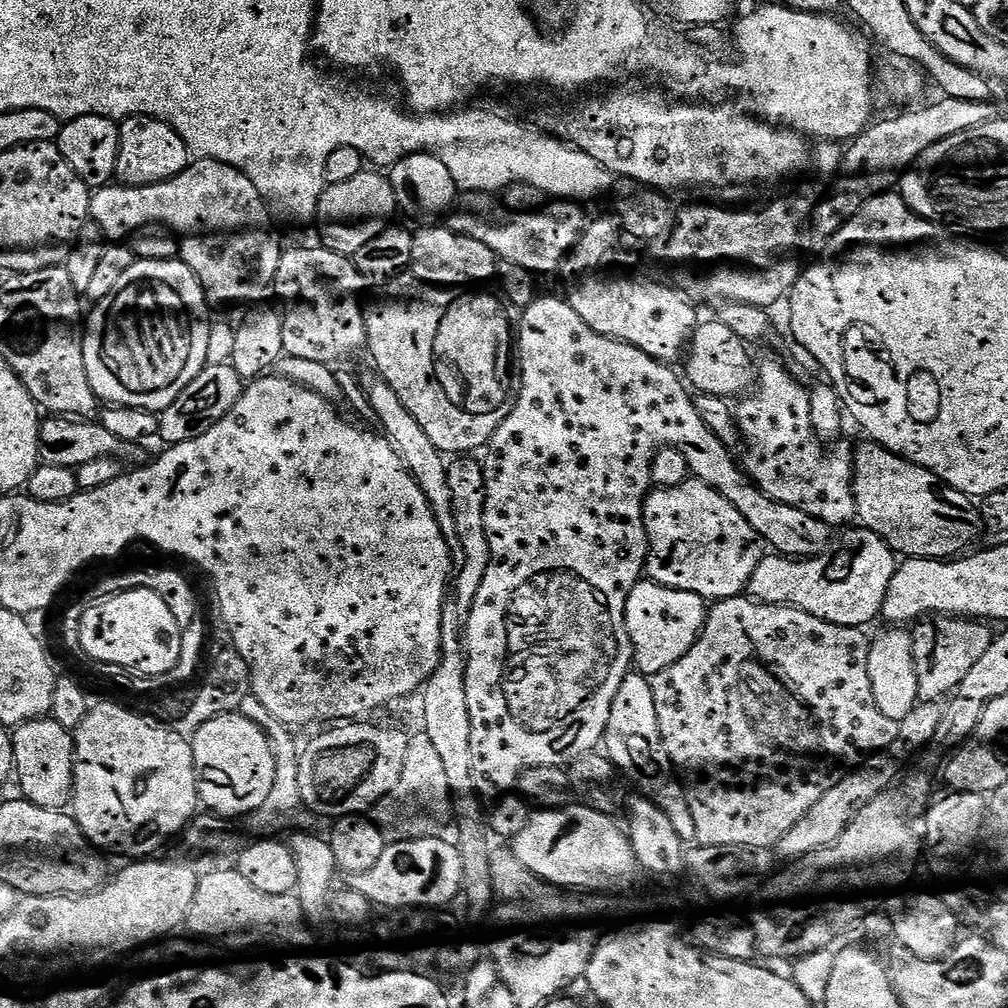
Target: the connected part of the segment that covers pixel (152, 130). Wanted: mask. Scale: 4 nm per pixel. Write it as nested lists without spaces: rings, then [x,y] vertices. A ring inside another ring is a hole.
[[[130,116],[119,125],[120,145],[116,176],[119,183],[157,184],[169,180],[187,168],[190,163],[190,150],[176,133],[175,127],[154,116]]]

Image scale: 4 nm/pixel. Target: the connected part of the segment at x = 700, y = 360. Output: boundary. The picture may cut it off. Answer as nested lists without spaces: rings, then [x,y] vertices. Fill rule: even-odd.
[[[712,318],[705,324],[704,321],[697,323],[696,330],[692,333],[690,351],[686,356],[686,361],[688,360],[687,383],[693,389],[696,387],[697,393],[705,392],[725,398],[733,398],[732,396],[736,395],[739,397],[747,393],[754,380],[754,368],[751,358],[748,357],[748,348],[746,341],[738,338],[734,330],[722,326],[719,318]]]

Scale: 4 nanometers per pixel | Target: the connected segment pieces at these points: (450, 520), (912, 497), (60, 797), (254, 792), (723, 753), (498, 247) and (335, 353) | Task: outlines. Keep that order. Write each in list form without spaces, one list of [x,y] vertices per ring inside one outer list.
[[[373,376],[365,384],[368,389],[368,400],[370,406],[378,418],[383,433],[395,445],[398,453],[404,459],[404,464],[408,472],[415,478],[419,488],[426,494],[427,501],[434,510],[435,520],[438,522],[439,529],[442,530],[442,536],[446,538],[447,550],[449,552],[449,561],[453,567],[460,567],[465,561],[462,541],[458,537],[458,530],[455,529],[455,519],[453,510],[453,498],[450,493],[450,484],[448,476],[448,467],[445,455],[438,451],[426,432],[422,430],[415,421],[414,416],[406,410],[405,406],[398,399],[398,394],[391,390],[389,384],[379,376]]]
[[[864,442],[854,452],[852,462],[852,489],[856,499],[856,515],[859,523],[874,534],[878,534],[891,546],[893,552],[904,558],[922,560],[944,560],[963,553],[967,544],[972,544],[980,536],[982,529],[982,512],[974,505],[973,497],[956,488],[950,488],[939,480],[930,470],[912,464],[886,450],[881,444]]]
[[[51,718],[19,724],[12,732],[14,746],[15,783],[20,783],[19,795],[39,808],[63,809],[72,798],[72,771],[76,765],[76,745],[71,731]]]
[[[239,711],[228,712],[225,716],[210,718],[190,738],[194,754],[194,770],[196,771],[196,794],[199,803],[207,811],[214,812],[225,818],[237,818],[247,812],[257,813],[270,796],[274,788],[274,750],[270,748],[268,735],[263,728],[252,722],[250,718],[240,715]]]
[[[741,594],[715,601],[707,609],[704,628],[700,631],[699,638],[686,650],[686,654],[666,666],[666,670],[651,677],[654,710],[658,714],[658,730],[666,746],[666,754],[688,796],[690,814],[694,814],[697,845],[705,848],[771,849],[780,841],[782,834],[786,834],[786,830],[791,830],[817,804],[818,798],[822,798],[822,794],[826,794],[830,786],[838,783],[852,769],[859,768],[865,758],[891,749],[898,736],[900,721],[886,718],[886,714],[878,710],[878,702],[874,702],[868,669],[870,640],[869,637],[864,637],[864,634],[861,629],[838,626],[801,608],[791,608],[789,604],[765,604],[762,600],[754,600],[747,594]]]
[[[482,192],[465,195],[447,217],[447,227],[466,238],[474,238],[474,242],[482,242],[482,246],[490,246],[500,260],[522,266],[533,274],[552,272],[555,268],[557,271],[586,227],[584,212],[580,209],[583,207],[571,200],[557,199],[545,203],[535,212],[515,212],[505,208],[503,203],[496,201],[495,204],[492,200],[495,199],[491,195]]]
[[[323,246],[316,248],[292,248],[281,251],[278,262],[278,274],[274,292],[280,295],[284,303],[282,315],[282,346],[285,353],[298,358],[314,358],[314,362],[335,365],[336,360],[344,360],[356,351],[363,349],[368,343],[366,326],[364,325],[365,309],[360,308],[360,291],[366,284],[366,277],[356,269],[355,263],[349,257],[338,254]]]

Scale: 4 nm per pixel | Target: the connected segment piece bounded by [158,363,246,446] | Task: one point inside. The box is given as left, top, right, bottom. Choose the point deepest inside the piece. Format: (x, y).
(211, 396)

